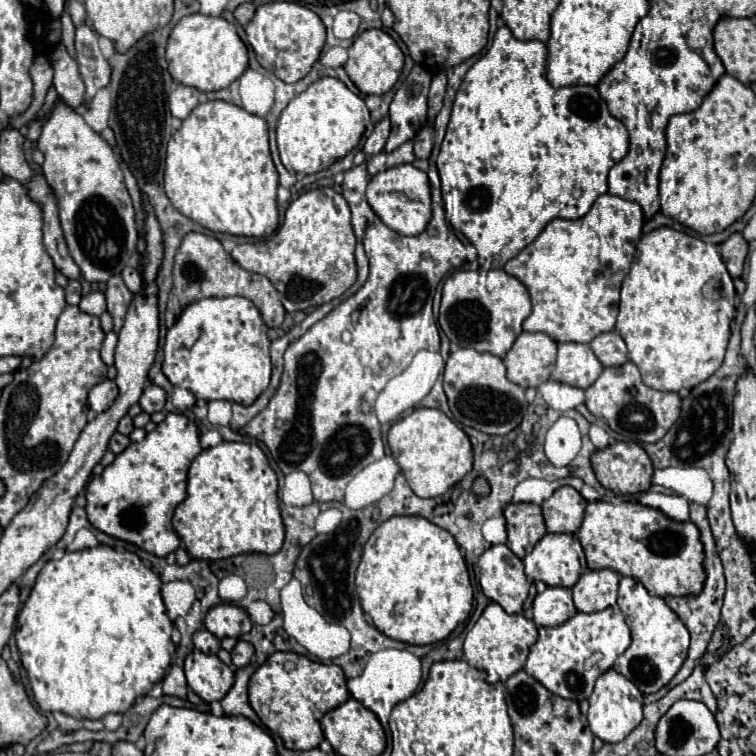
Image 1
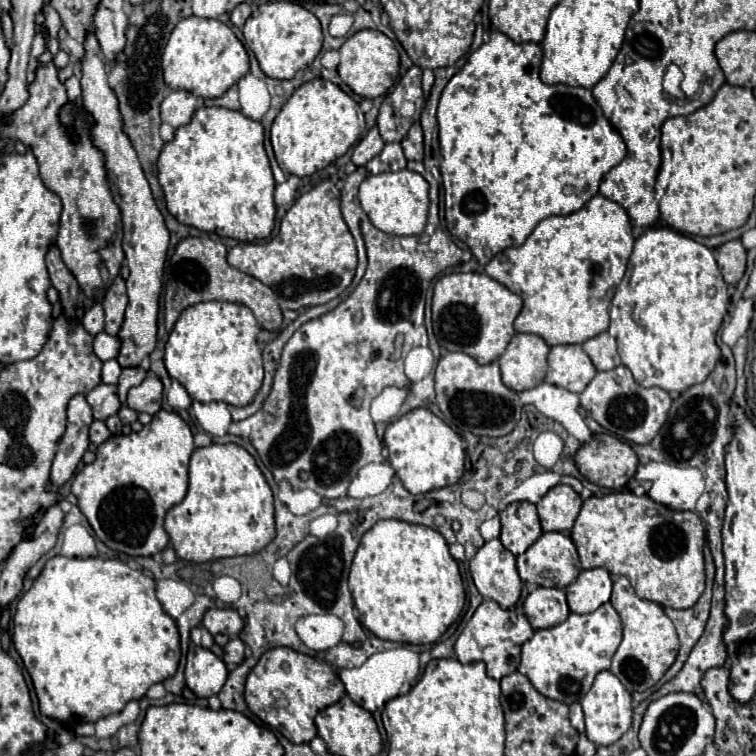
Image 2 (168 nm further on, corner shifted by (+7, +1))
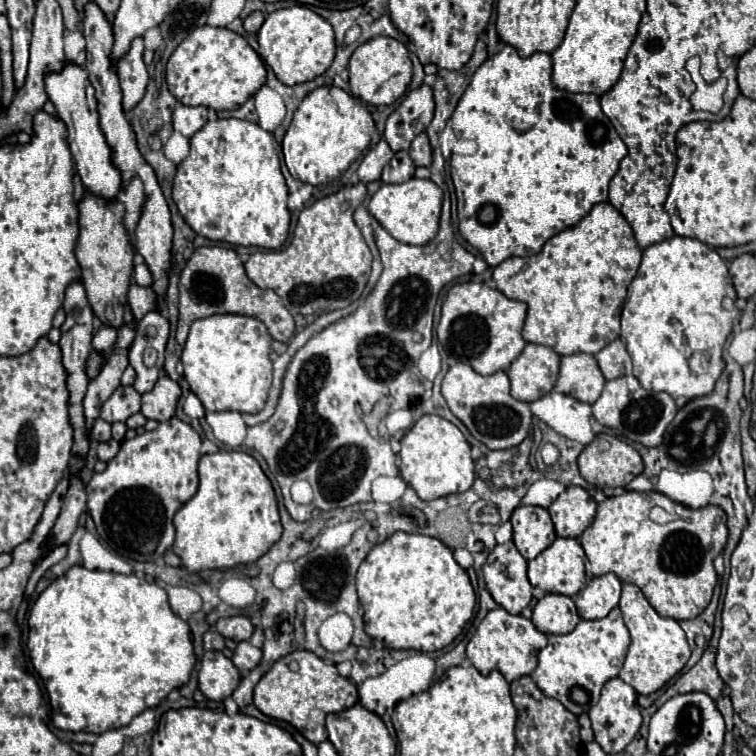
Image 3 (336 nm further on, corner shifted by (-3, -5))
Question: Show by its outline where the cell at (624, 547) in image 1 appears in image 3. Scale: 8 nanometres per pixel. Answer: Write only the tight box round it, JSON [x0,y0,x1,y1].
[580,492,726,620]

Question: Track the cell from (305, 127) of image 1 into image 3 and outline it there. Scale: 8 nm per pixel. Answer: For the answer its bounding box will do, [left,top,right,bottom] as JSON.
[282,86,376,186]

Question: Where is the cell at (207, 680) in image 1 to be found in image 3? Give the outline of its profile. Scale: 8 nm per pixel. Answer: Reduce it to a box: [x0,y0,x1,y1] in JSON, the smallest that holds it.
[198,652,240,700]

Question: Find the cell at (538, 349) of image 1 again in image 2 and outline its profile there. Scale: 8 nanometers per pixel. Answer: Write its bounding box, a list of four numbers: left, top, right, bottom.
[498,334,550,392]

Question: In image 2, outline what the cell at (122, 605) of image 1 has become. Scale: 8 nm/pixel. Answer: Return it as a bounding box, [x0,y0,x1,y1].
[12,558,180,738]

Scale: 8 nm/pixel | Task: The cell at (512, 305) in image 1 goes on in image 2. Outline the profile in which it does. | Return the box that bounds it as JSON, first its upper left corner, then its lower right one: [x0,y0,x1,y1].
[432,272,522,364]

